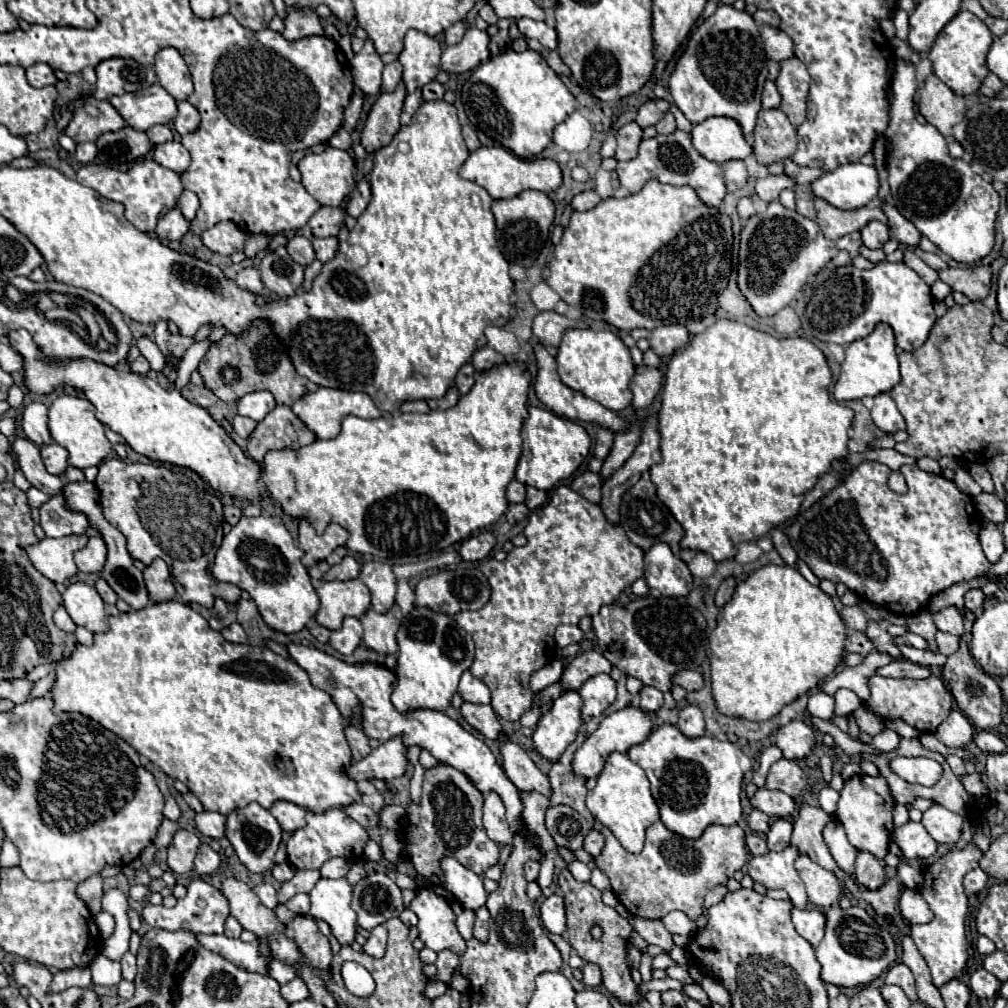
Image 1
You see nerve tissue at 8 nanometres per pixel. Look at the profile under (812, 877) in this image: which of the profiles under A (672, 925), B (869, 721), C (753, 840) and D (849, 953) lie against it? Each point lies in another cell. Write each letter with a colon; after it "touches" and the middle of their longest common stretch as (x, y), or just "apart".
A: apart
B: apart
C: apart
D: touches (831, 906)

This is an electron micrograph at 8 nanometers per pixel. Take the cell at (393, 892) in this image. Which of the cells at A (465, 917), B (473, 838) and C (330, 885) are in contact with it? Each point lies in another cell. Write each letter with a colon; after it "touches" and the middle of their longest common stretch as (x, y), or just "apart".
A: apart
B: apart
C: touches (351, 906)

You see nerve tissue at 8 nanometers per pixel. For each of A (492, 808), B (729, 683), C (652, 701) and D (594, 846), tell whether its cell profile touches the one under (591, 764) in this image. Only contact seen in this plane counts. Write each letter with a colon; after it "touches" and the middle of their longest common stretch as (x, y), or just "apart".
A: apart
B: apart
C: touches (645, 711)
D: apart

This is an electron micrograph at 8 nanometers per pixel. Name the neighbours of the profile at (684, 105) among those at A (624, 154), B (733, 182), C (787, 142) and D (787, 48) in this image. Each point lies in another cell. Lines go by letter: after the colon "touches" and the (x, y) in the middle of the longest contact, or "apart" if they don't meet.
A: apart
B: apart
C: touches (755, 124)
D: touches (762, 43)

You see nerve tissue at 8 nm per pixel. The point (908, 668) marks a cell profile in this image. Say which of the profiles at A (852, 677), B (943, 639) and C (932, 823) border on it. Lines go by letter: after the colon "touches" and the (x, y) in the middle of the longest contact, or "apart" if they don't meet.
A: touches (884, 664)
B: apart
C: apart

